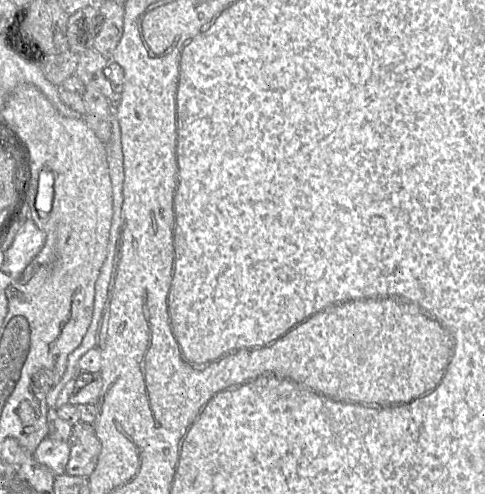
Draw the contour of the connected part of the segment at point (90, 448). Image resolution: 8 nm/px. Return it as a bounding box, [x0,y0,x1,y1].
[65,421,101,478]

